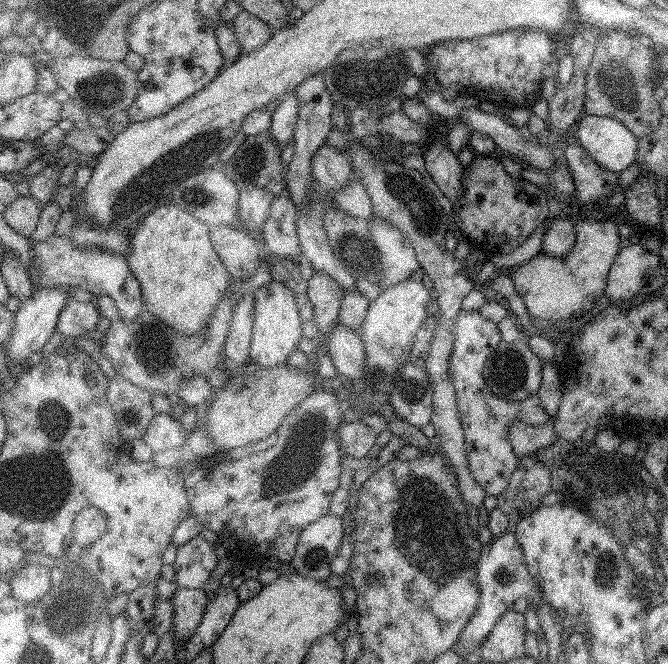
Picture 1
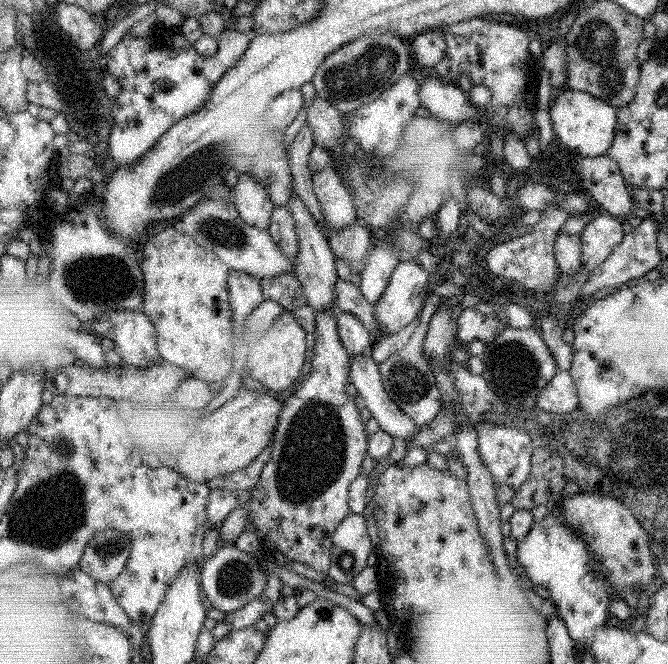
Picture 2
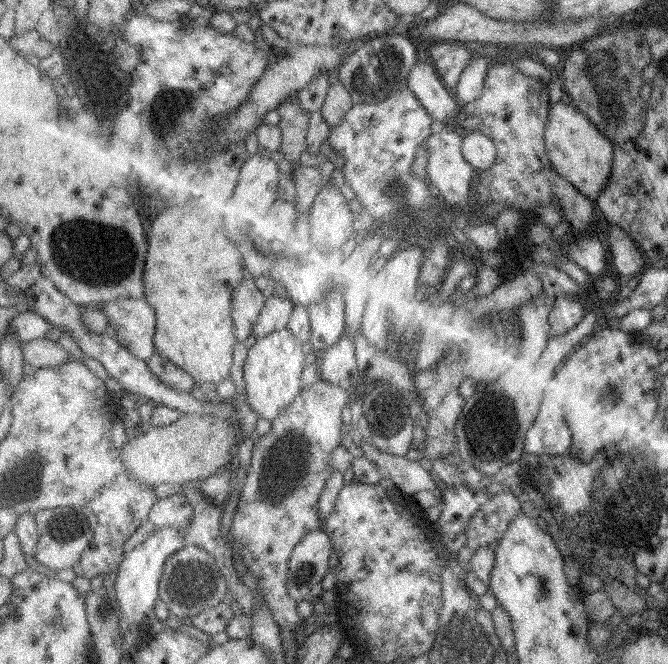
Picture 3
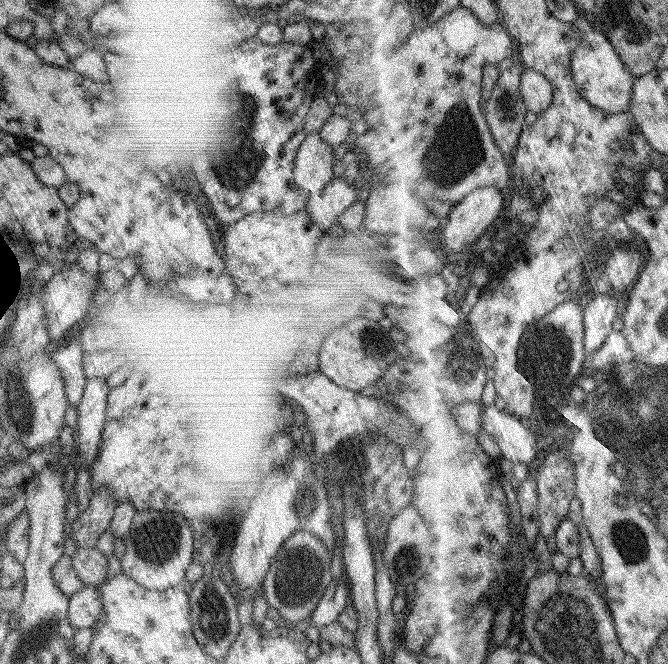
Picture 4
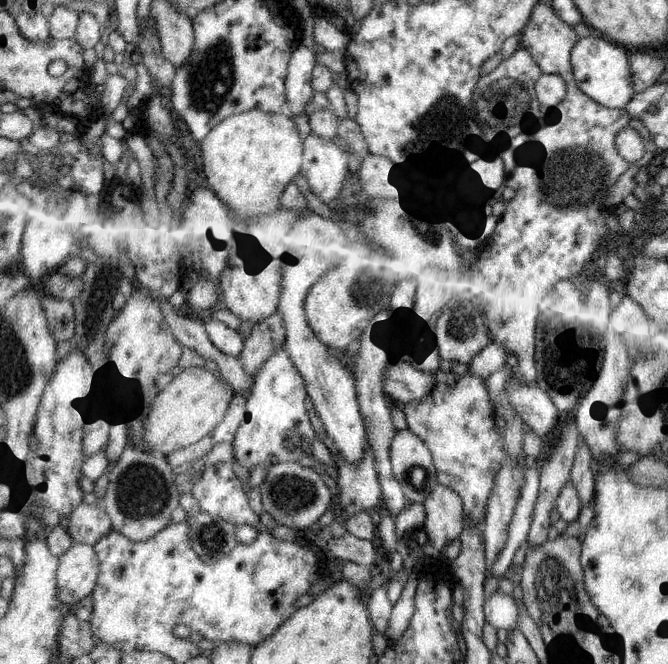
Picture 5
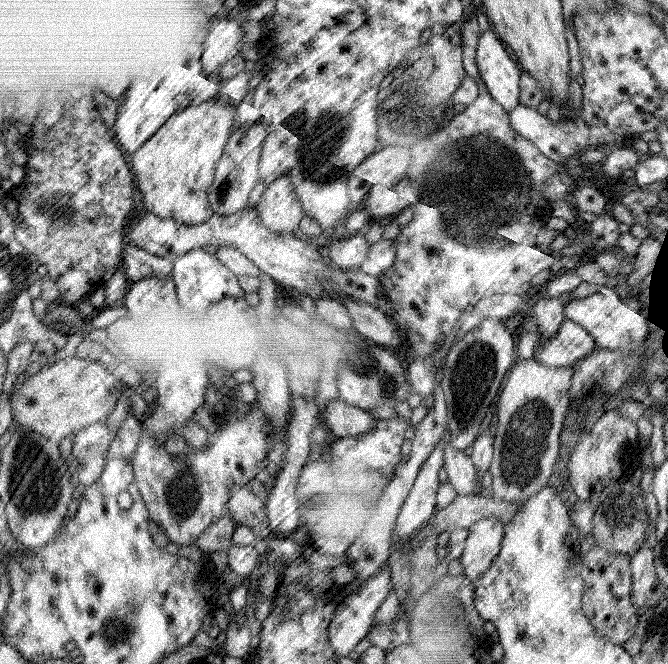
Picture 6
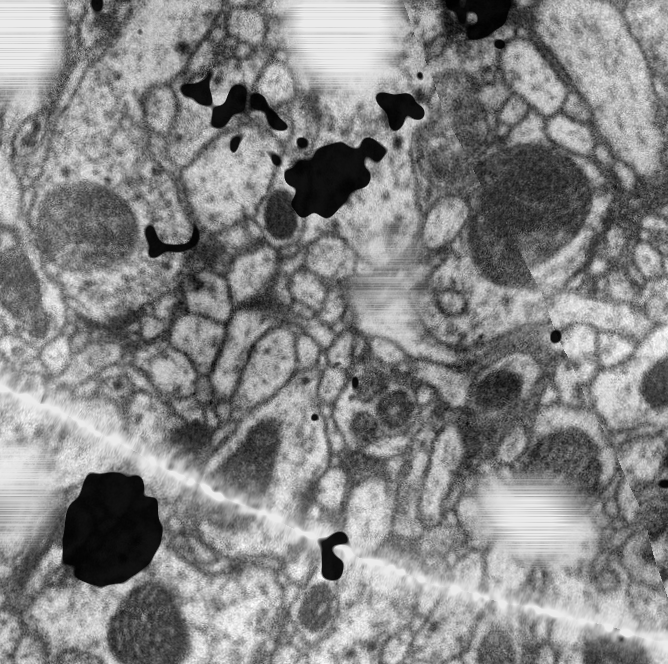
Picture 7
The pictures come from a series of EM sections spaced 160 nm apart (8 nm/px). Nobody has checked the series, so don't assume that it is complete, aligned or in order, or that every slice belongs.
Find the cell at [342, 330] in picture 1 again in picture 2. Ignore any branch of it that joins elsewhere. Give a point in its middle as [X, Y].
[366, 377]

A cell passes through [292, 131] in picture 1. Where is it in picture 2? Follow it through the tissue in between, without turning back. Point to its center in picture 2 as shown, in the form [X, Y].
[287, 106]

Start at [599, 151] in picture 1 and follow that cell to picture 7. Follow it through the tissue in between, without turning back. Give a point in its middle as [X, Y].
[528, 71]

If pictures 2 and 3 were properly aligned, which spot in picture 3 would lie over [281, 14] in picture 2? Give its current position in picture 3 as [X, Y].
[312, 23]

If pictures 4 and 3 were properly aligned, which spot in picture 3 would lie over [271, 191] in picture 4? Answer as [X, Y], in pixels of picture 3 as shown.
[200, 166]

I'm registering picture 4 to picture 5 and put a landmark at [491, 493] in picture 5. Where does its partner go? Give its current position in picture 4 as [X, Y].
[485, 542]

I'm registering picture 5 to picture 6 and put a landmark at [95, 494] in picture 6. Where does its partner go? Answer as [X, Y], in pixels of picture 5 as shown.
[197, 494]

